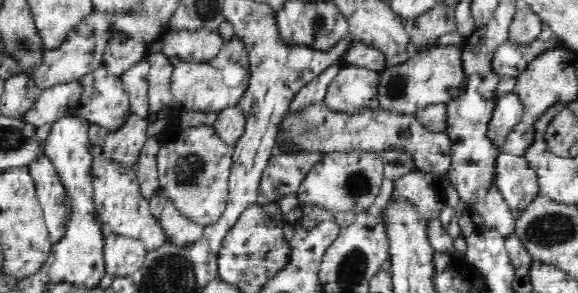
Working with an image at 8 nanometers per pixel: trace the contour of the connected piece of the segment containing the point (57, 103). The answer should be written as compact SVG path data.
M78 80L65 85L55 85L43 90L32 109L22 113L19 118L25 125L32 125L35 130L45 125L52 128L59 119L70 115L76 105L79 105L79 96Z

